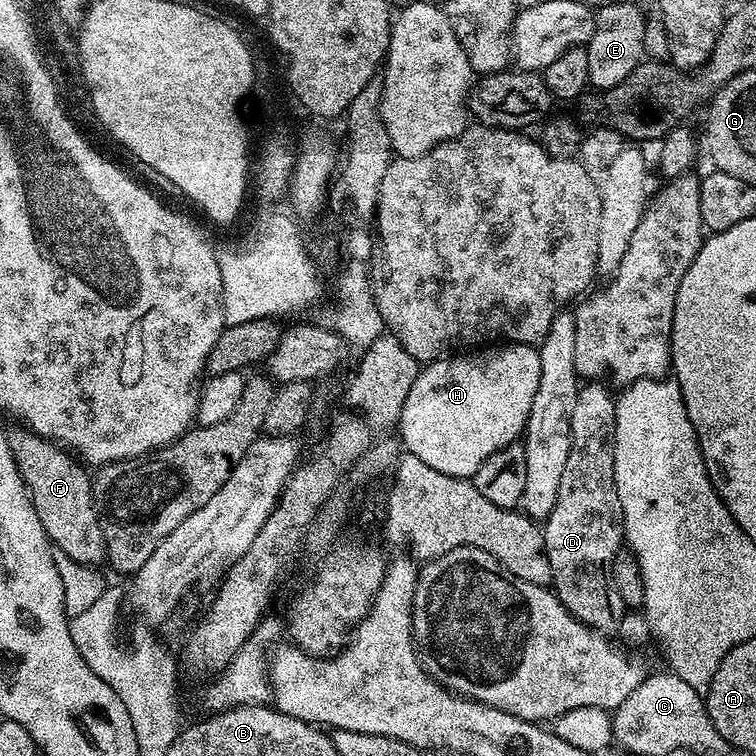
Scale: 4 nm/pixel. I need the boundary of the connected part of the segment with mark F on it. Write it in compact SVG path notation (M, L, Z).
M24 426L11 429L8 445L24 485L28 488L28 494L32 497L38 522L42 522L42 530L46 530L49 540L76 563L103 565L106 560L104 531L100 525L100 513L96 511L96 497L92 495L89 469L78 462L73 453L51 440L37 436Z

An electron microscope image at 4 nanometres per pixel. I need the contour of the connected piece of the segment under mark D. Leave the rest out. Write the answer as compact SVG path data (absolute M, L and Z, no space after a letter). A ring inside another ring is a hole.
M588 382L579 389L570 417L570 452L557 501L542 524L546 558L550 558L552 571L551 587L574 619L601 634L615 633L626 613L612 581L612 563L625 538L622 502L618 502L618 486L614 482L616 396L611 390L604 382Z

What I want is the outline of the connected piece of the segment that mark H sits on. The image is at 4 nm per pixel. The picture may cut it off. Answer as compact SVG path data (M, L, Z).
M505 343L475 354L452 354L425 363L417 371L414 386L410 386L410 394L406 394L406 402L400 411L398 433L408 447L405 448L407 455L422 458L426 466L434 466L434 470L442 470L442 474L471 478L490 454L502 450L502 446L517 443L525 435L540 377L539 354L530 344Z

